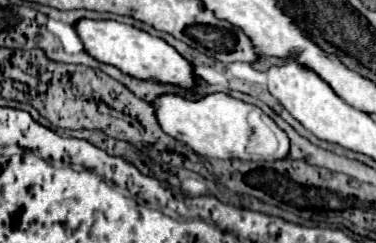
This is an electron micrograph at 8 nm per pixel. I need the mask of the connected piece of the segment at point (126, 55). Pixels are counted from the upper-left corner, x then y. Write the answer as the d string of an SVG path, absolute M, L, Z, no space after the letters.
M81 18L75 22L75 30L85 44L85 50L99 62L121 68L125 74L135 78L149 78L161 84L177 84L191 88L193 86L193 70L191 64L165 40L151 36L135 26L121 24L117 20L91 20Z

